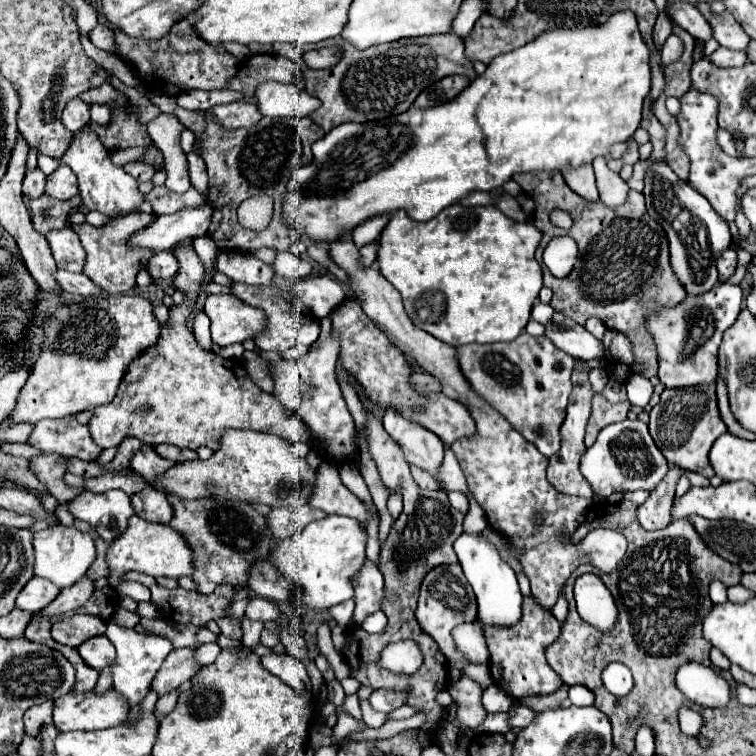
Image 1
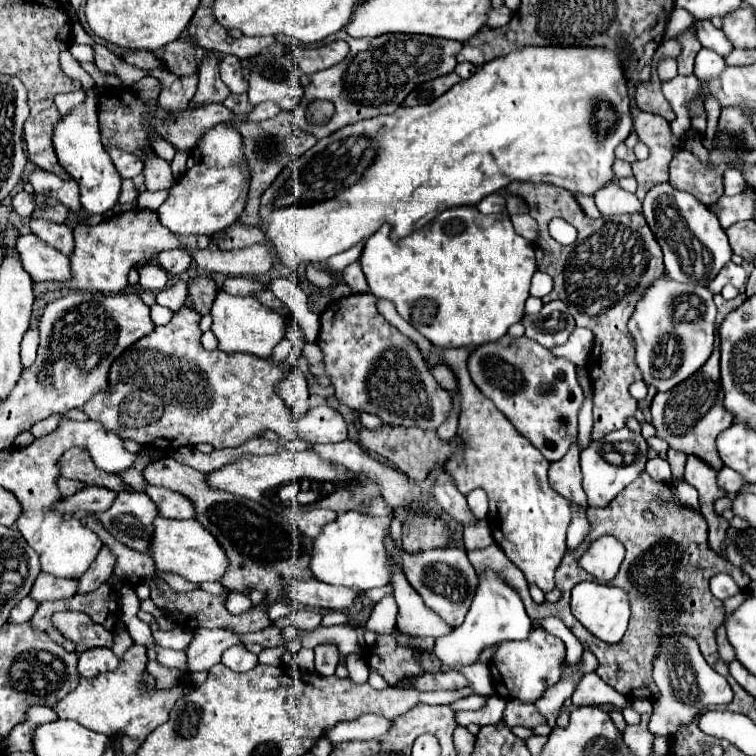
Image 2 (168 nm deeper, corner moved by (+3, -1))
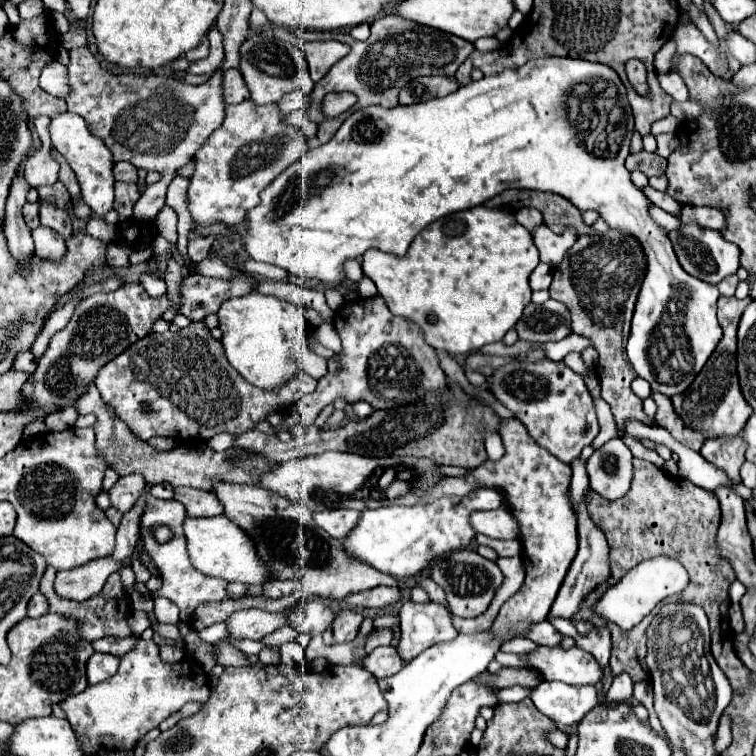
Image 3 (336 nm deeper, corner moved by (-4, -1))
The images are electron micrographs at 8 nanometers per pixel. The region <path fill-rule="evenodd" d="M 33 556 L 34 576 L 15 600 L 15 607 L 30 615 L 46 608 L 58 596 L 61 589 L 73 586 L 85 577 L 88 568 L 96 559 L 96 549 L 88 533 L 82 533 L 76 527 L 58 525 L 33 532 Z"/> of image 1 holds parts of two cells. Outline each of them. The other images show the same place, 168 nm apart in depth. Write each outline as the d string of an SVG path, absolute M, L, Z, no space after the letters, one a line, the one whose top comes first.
M58 525L33 532L33 556L34 576L44 578L64 589L85 577L88 568L96 559L96 549L88 533L82 533L76 527Z
M33 576L18 594L15 607L34 615L39 610L46 608L58 596L59 592L61 589L52 582L39 576Z

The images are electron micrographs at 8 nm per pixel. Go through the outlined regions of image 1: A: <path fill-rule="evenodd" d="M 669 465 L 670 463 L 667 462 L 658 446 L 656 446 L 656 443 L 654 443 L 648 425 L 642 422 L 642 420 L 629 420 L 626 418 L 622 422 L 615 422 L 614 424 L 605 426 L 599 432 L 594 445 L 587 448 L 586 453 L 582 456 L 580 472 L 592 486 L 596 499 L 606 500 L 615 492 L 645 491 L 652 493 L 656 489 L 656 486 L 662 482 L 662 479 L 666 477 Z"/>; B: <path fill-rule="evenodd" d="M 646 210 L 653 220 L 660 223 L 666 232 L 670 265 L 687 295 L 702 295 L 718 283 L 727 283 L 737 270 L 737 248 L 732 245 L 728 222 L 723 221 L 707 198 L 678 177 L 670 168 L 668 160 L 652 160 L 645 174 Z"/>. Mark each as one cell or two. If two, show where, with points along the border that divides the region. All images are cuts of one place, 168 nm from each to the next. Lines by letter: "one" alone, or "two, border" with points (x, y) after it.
A: one
B: two, border (731, 244), (715, 259), (715, 268), (719, 282)

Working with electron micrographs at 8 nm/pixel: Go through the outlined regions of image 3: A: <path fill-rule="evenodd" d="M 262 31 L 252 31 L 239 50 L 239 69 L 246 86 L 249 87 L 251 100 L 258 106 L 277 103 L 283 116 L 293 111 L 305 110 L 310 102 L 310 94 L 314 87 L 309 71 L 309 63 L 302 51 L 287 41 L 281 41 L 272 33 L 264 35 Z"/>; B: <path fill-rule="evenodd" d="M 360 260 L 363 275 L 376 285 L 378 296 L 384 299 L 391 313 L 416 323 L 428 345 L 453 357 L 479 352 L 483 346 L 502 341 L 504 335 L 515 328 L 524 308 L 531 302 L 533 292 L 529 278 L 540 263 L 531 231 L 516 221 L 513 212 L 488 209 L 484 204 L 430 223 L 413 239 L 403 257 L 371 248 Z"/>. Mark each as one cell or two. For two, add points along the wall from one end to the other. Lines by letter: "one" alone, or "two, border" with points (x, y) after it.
A: two, border (308, 95), (300, 90), (294, 90), (287, 92), (276, 102)
B: one

